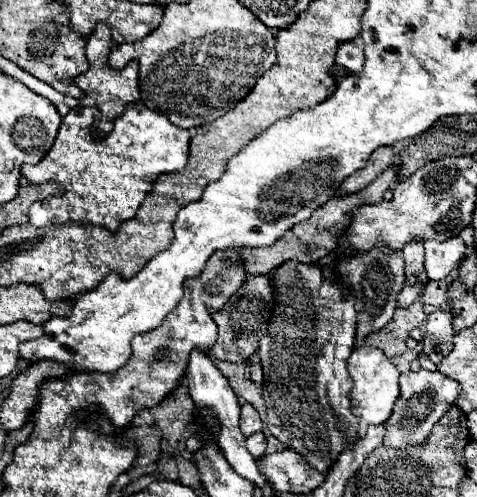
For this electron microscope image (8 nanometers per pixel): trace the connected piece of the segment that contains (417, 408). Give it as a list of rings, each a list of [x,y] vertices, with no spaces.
[[[428,370],[402,372],[400,398],[394,406],[392,416],[388,418],[384,446],[394,446],[394,448],[404,450],[408,446],[424,444],[432,426],[454,406],[458,394],[460,394],[460,384],[448,376],[442,376],[440,372],[428,372]]]

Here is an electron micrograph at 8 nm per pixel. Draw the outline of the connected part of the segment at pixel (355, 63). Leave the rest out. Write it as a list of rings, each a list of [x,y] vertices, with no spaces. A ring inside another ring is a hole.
[[[344,42],[338,46],[338,54],[336,54],[336,64],[344,66],[350,72],[360,72],[362,64],[364,64],[364,54],[362,48],[358,48],[354,42]]]

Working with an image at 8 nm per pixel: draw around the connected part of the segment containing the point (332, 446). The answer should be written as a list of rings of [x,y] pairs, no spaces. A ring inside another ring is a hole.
[[[286,262],[270,274],[274,282],[276,304],[270,318],[268,334],[260,340],[260,364],[264,368],[264,400],[268,408],[268,428],[288,448],[306,456],[312,468],[328,472],[338,460],[348,442],[356,438],[356,416],[350,412],[348,392],[352,390],[352,378],[346,370],[346,360],[354,350],[356,336],[356,310],[354,296],[344,298],[344,284],[326,280],[320,274],[320,266],[308,266],[302,262]],[[338,424],[348,428],[346,434],[338,430]]]

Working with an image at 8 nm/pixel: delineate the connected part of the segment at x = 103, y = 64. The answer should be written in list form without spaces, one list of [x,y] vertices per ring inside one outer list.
[[[100,22],[96,26],[96,30],[86,40],[86,54],[88,54],[88,60],[90,60],[90,70],[76,78],[76,84],[84,90],[84,94],[90,96],[92,100],[96,100],[96,106],[102,114],[102,118],[98,122],[100,132],[110,132],[112,126],[114,126],[114,120],[118,116],[122,116],[124,108],[141,98],[138,84],[139,64],[137,61],[131,61],[122,70],[114,70],[114,68],[110,70],[108,68],[108,52],[112,48],[112,44],[114,44],[114,40],[112,40],[112,32],[110,32],[108,24]]]

